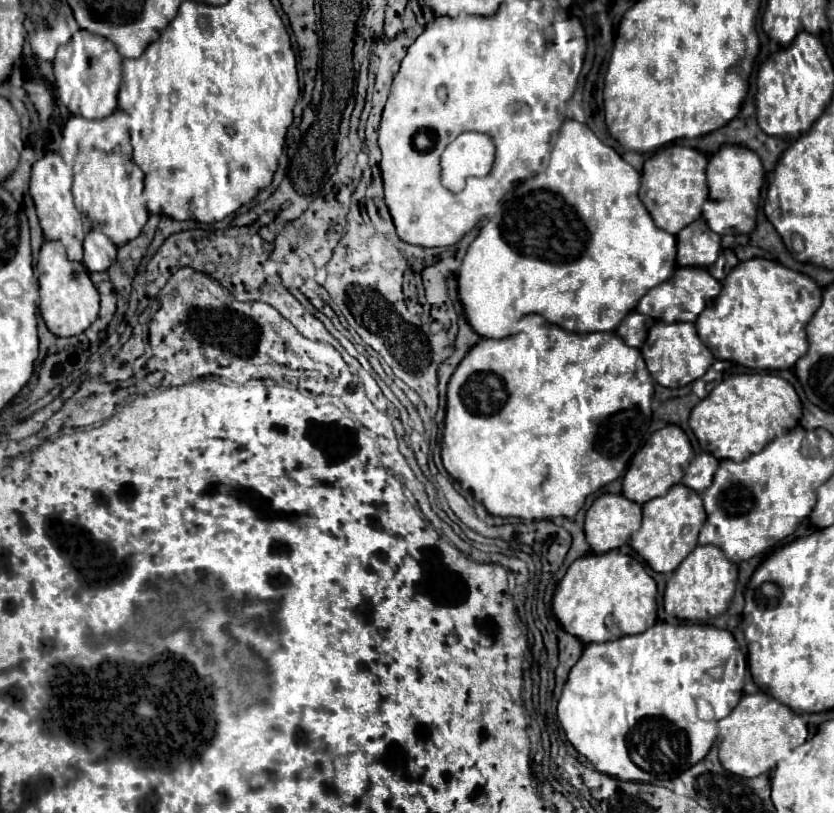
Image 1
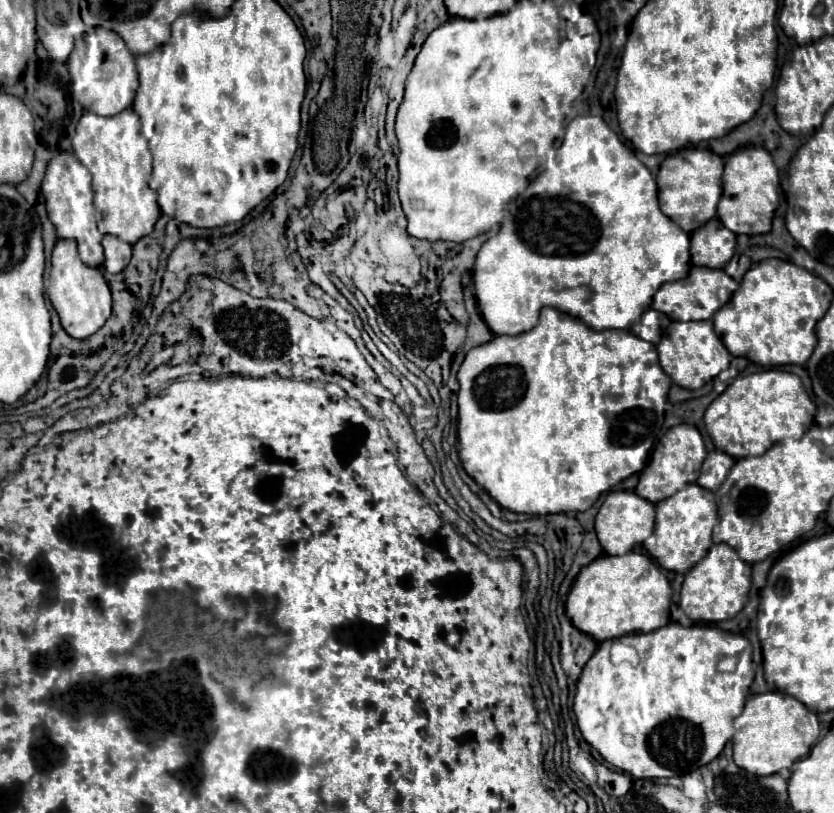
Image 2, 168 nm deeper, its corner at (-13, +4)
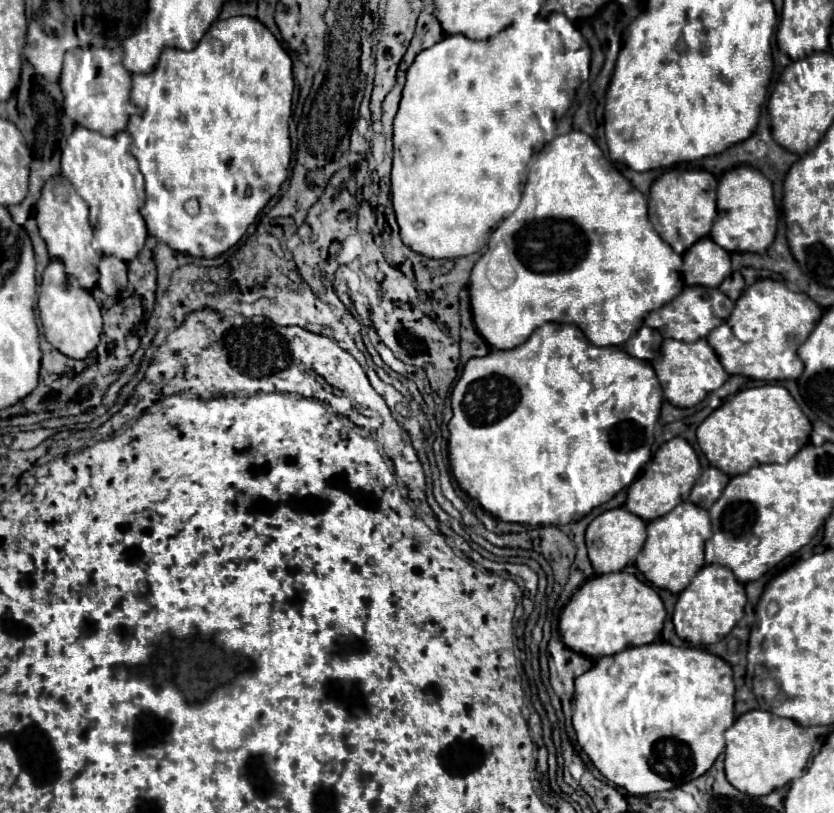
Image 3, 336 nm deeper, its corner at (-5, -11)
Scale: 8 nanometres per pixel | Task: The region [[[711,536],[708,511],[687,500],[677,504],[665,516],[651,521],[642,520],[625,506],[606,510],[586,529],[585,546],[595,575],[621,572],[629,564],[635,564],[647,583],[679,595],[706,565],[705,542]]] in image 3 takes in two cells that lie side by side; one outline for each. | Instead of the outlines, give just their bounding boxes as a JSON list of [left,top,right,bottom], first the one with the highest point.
[[635,500,712,595],[585,507,647,575]]

